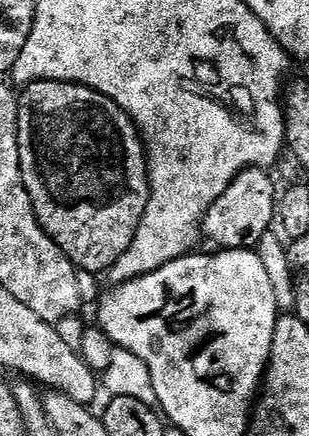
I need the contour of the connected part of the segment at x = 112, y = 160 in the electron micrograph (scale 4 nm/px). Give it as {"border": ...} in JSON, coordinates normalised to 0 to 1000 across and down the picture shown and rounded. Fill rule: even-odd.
{"border":[[[107,188],[87,206],[58,218],[61,234],[61,335],[65,394],[78,429],[104,461],[107,486],[133,523],[175,550],[197,578],[243,608],[246,622],[282,628],[320,628],[356,622],[359,608],[385,594],[430,560],[430,541],[469,495],[469,477],[489,447],[489,406],[476,401],[476,346],[437,280],[395,252],[369,229],[343,225],[327,211],[291,206],[282,197],[246,197],[236,188]]]}

